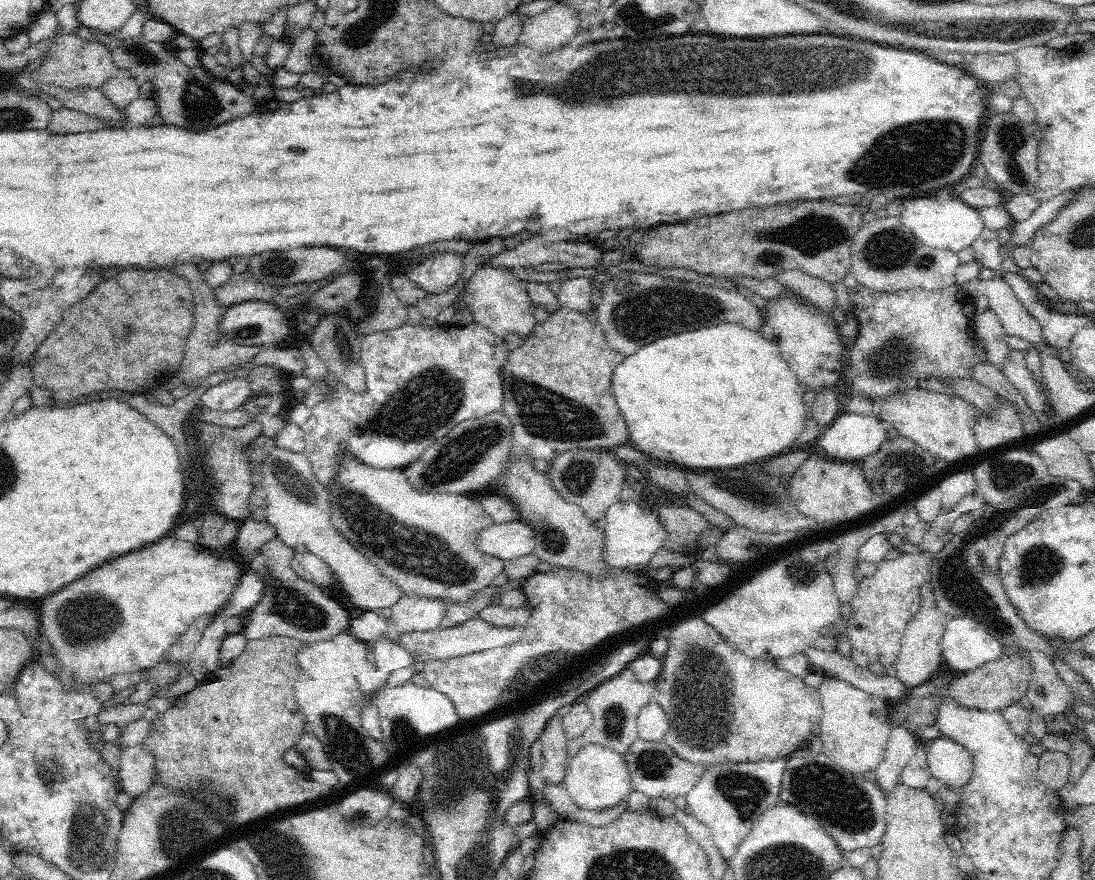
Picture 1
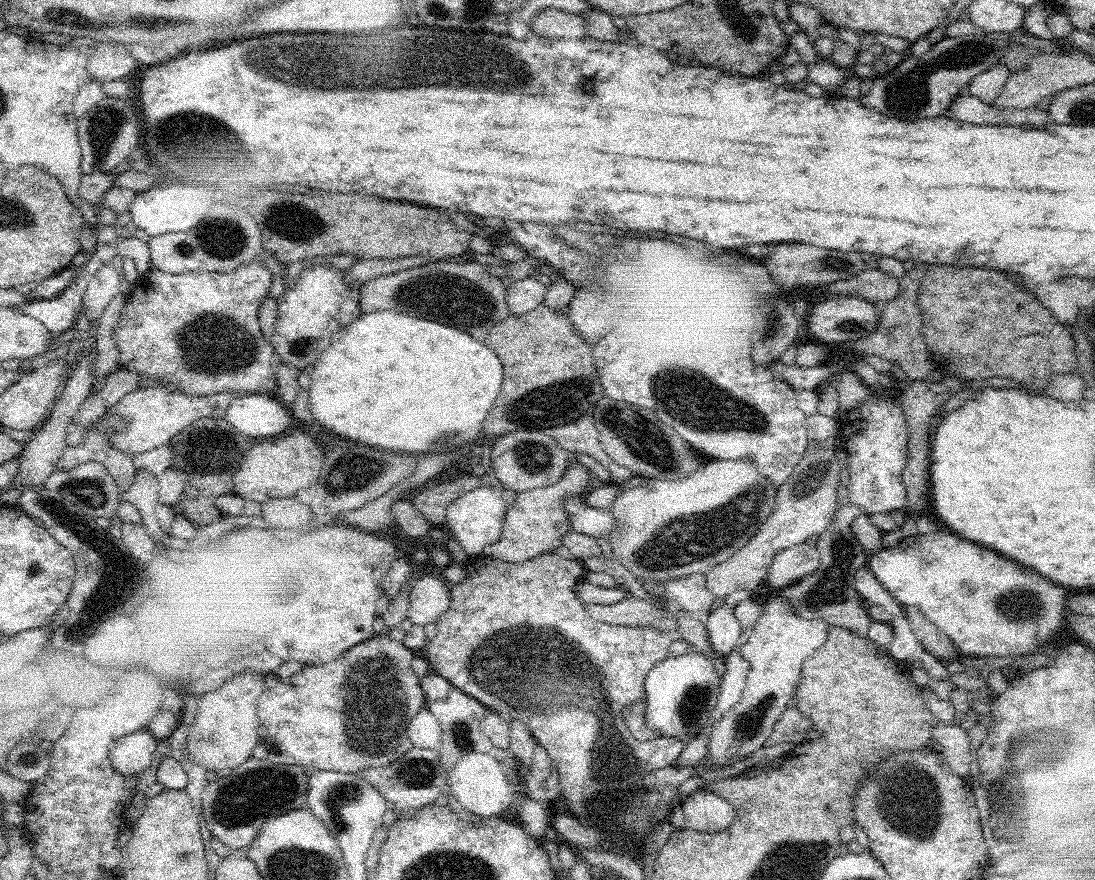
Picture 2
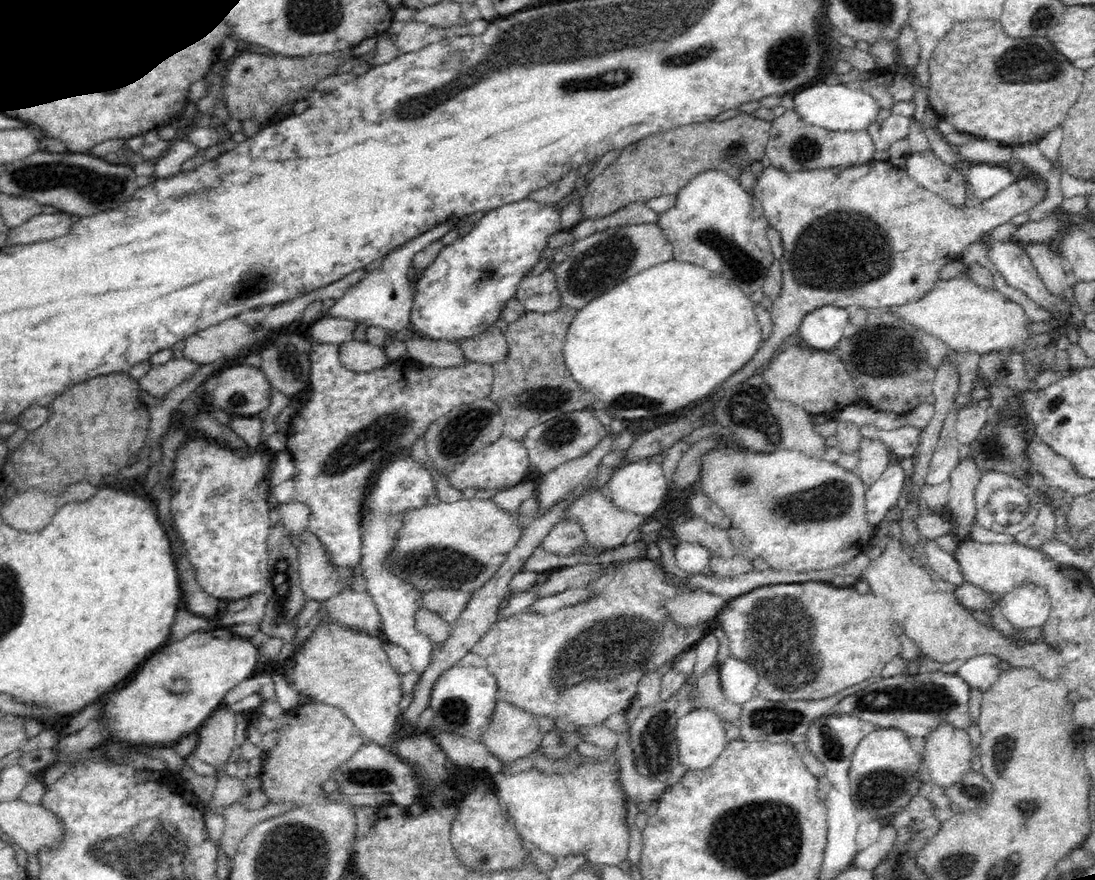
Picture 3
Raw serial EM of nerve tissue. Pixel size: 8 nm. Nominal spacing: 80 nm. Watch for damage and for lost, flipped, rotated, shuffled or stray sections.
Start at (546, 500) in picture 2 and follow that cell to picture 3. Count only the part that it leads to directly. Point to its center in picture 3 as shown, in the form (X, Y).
(605, 527)

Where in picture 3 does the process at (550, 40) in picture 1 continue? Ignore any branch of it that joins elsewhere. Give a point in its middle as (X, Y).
(411, 35)

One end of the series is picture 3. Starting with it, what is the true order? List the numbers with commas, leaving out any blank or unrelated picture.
3, 2, 1

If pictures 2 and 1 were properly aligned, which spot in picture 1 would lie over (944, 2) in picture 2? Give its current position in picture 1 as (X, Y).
(161, 1)

